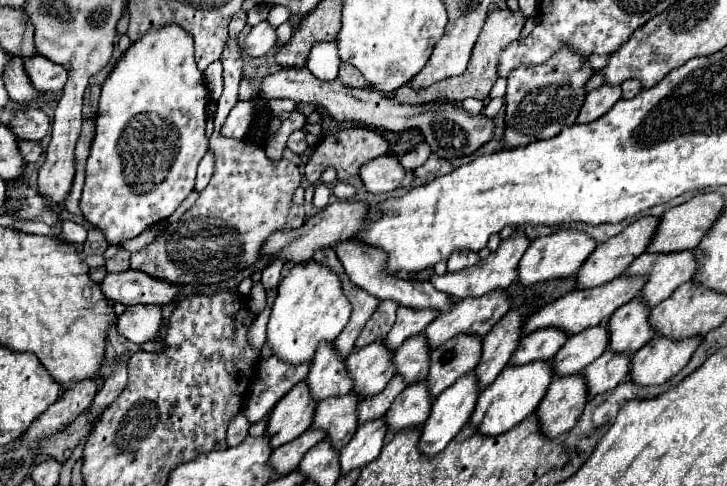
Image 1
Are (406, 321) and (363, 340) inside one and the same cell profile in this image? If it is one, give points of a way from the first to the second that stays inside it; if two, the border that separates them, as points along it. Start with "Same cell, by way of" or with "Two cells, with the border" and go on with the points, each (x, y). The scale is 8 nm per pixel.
Two cells, with the border (383, 340), (384, 337), (388, 335), (388, 333), (392, 330), (392, 327), (395, 325), (398, 306)

